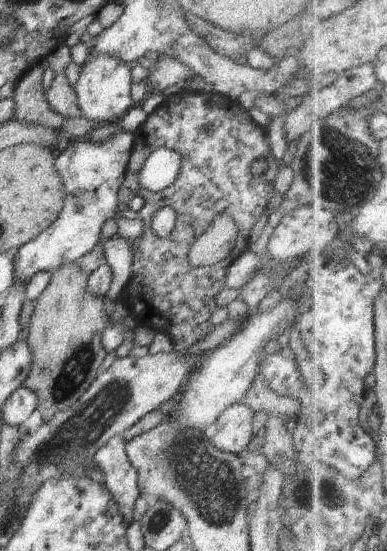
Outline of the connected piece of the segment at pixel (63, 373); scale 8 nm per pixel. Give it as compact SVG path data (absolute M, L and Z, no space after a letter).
M78 262L65 263L50 274L50 284L36 299L34 313L29 322L27 342L33 353L32 369L22 387L32 390L37 395L37 410L44 421L50 421L62 410L71 408L84 395L90 384L97 378L97 372L107 353L102 345L102 335L107 326L105 300L93 296L87 288L90 273L83 272Z

